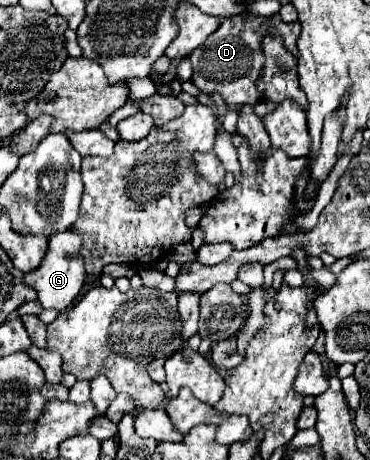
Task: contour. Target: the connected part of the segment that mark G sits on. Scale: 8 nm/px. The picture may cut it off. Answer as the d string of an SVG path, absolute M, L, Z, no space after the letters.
M64 231L64 233L58 233L54 237L50 237L48 241L48 253L46 253L46 259L42 261L42 265L24 275L24 283L28 287L34 287L36 293L38 293L38 303L42 305L42 309L54 309L58 313L62 313L64 309L68 309L72 305L72 301L76 299L76 295L80 293L82 285L84 285L84 267L82 267L82 259L66 259L66 253L68 255L76 255L78 249L80 249L80 243L82 243L82 237L74 231Z

